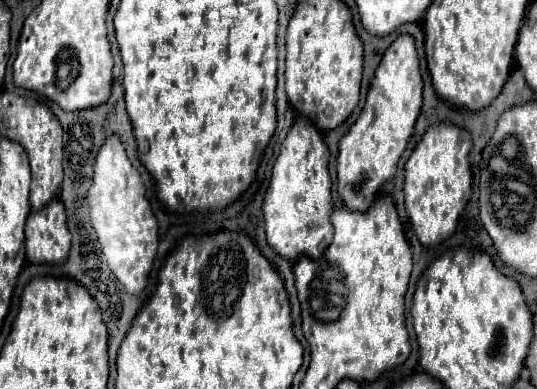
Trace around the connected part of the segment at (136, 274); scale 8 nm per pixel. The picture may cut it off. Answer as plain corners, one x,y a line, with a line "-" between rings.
119,135
107,137
95,157
93,185
87,191
85,205
89,211
93,233
97,237
97,245
101,247
99,255
105,259
115,279
125,289
129,289
129,293
139,295
147,285
147,275
157,253
159,229
147,201
147,189
137,169
129,163
125,145

